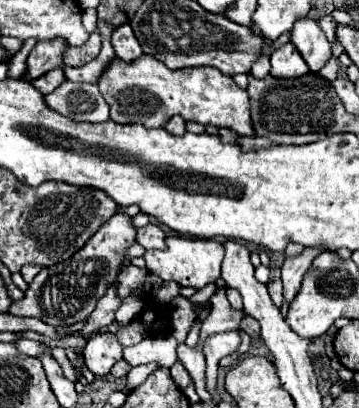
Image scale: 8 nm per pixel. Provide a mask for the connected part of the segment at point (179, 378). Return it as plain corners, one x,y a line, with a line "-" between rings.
176,362
176,364
170,368
170,372
172,372
172,378
174,378
174,384
176,384
180,390
186,390
186,388
192,384
190,374
184,370
184,366
182,366
180,362

